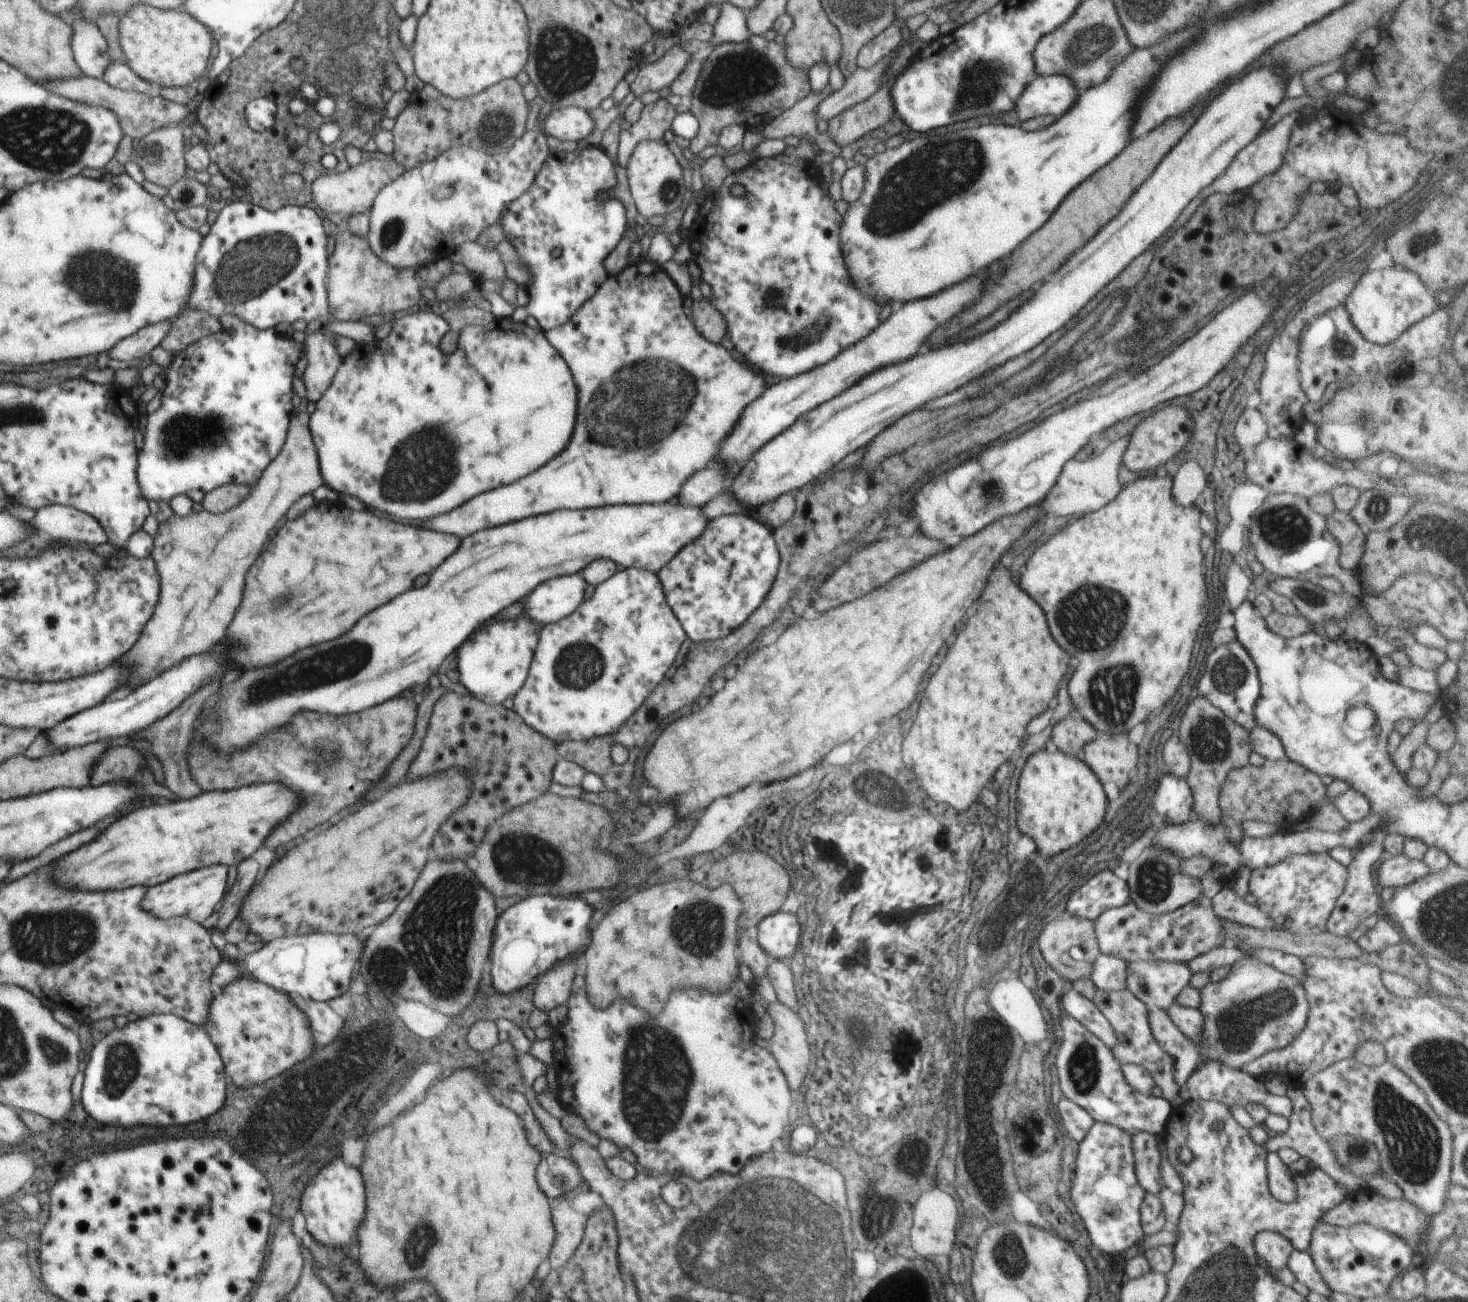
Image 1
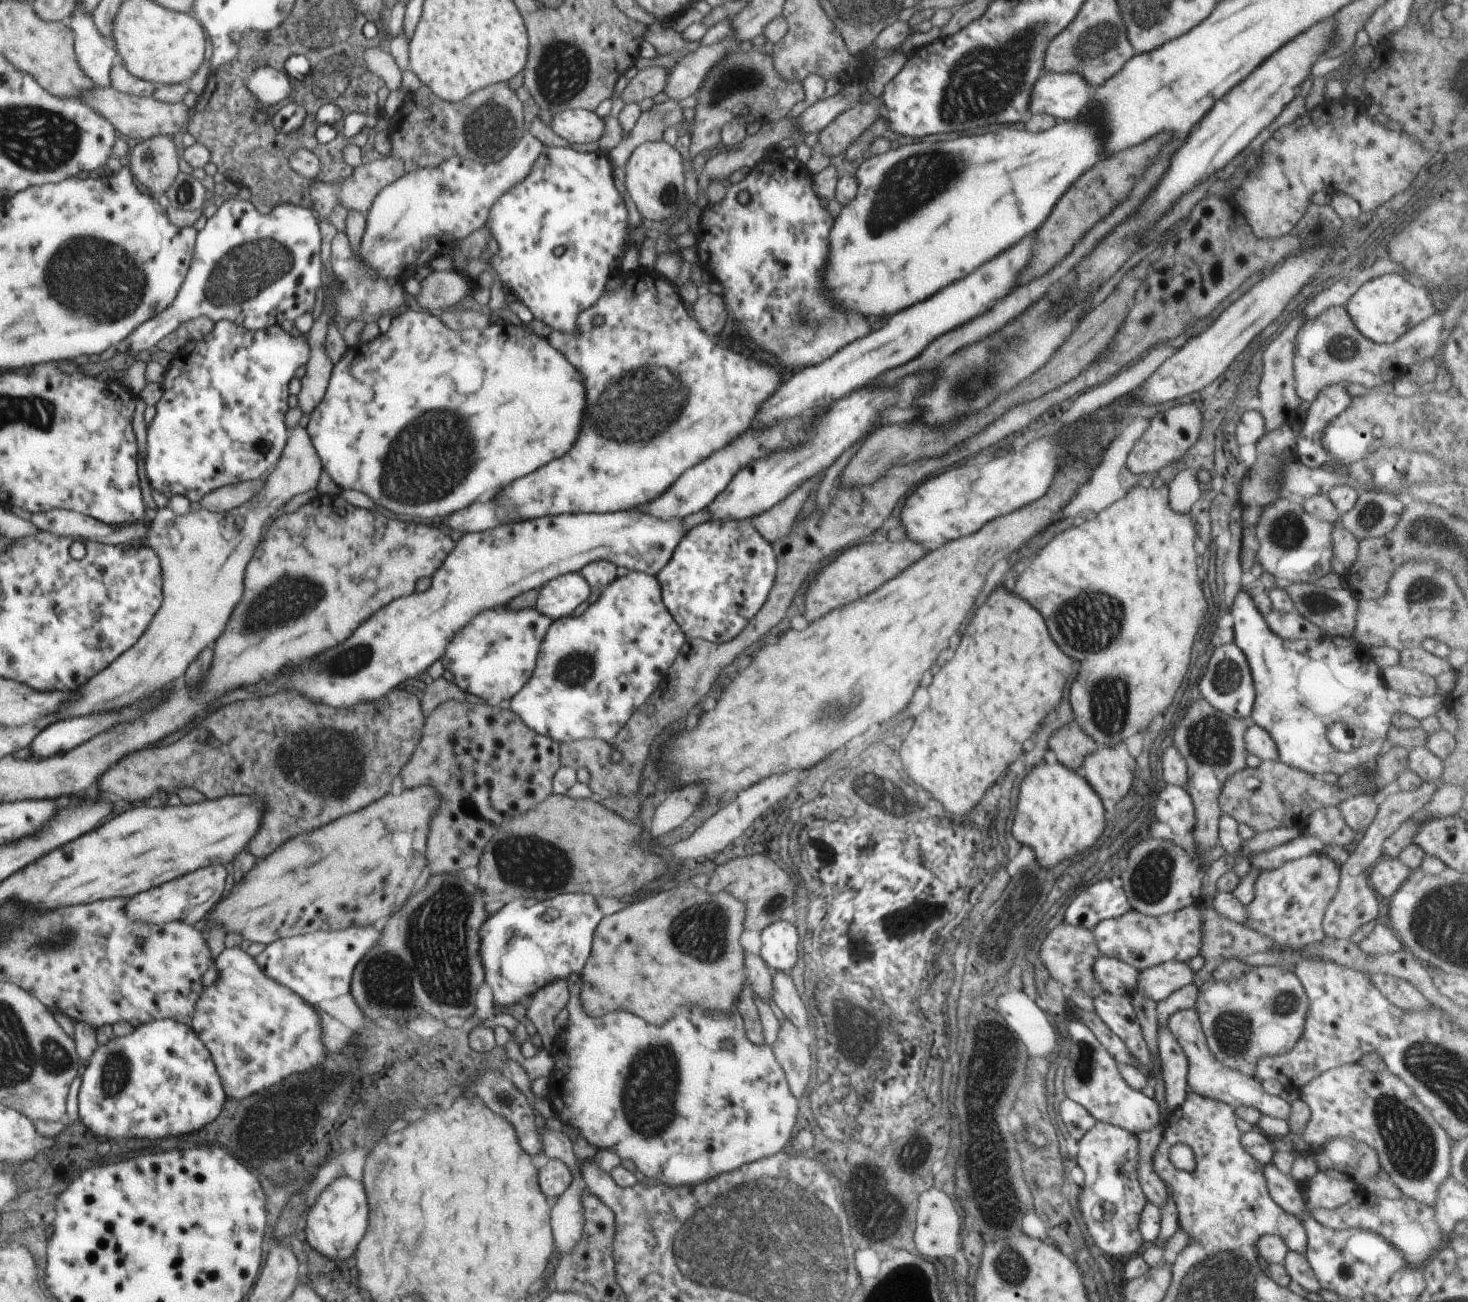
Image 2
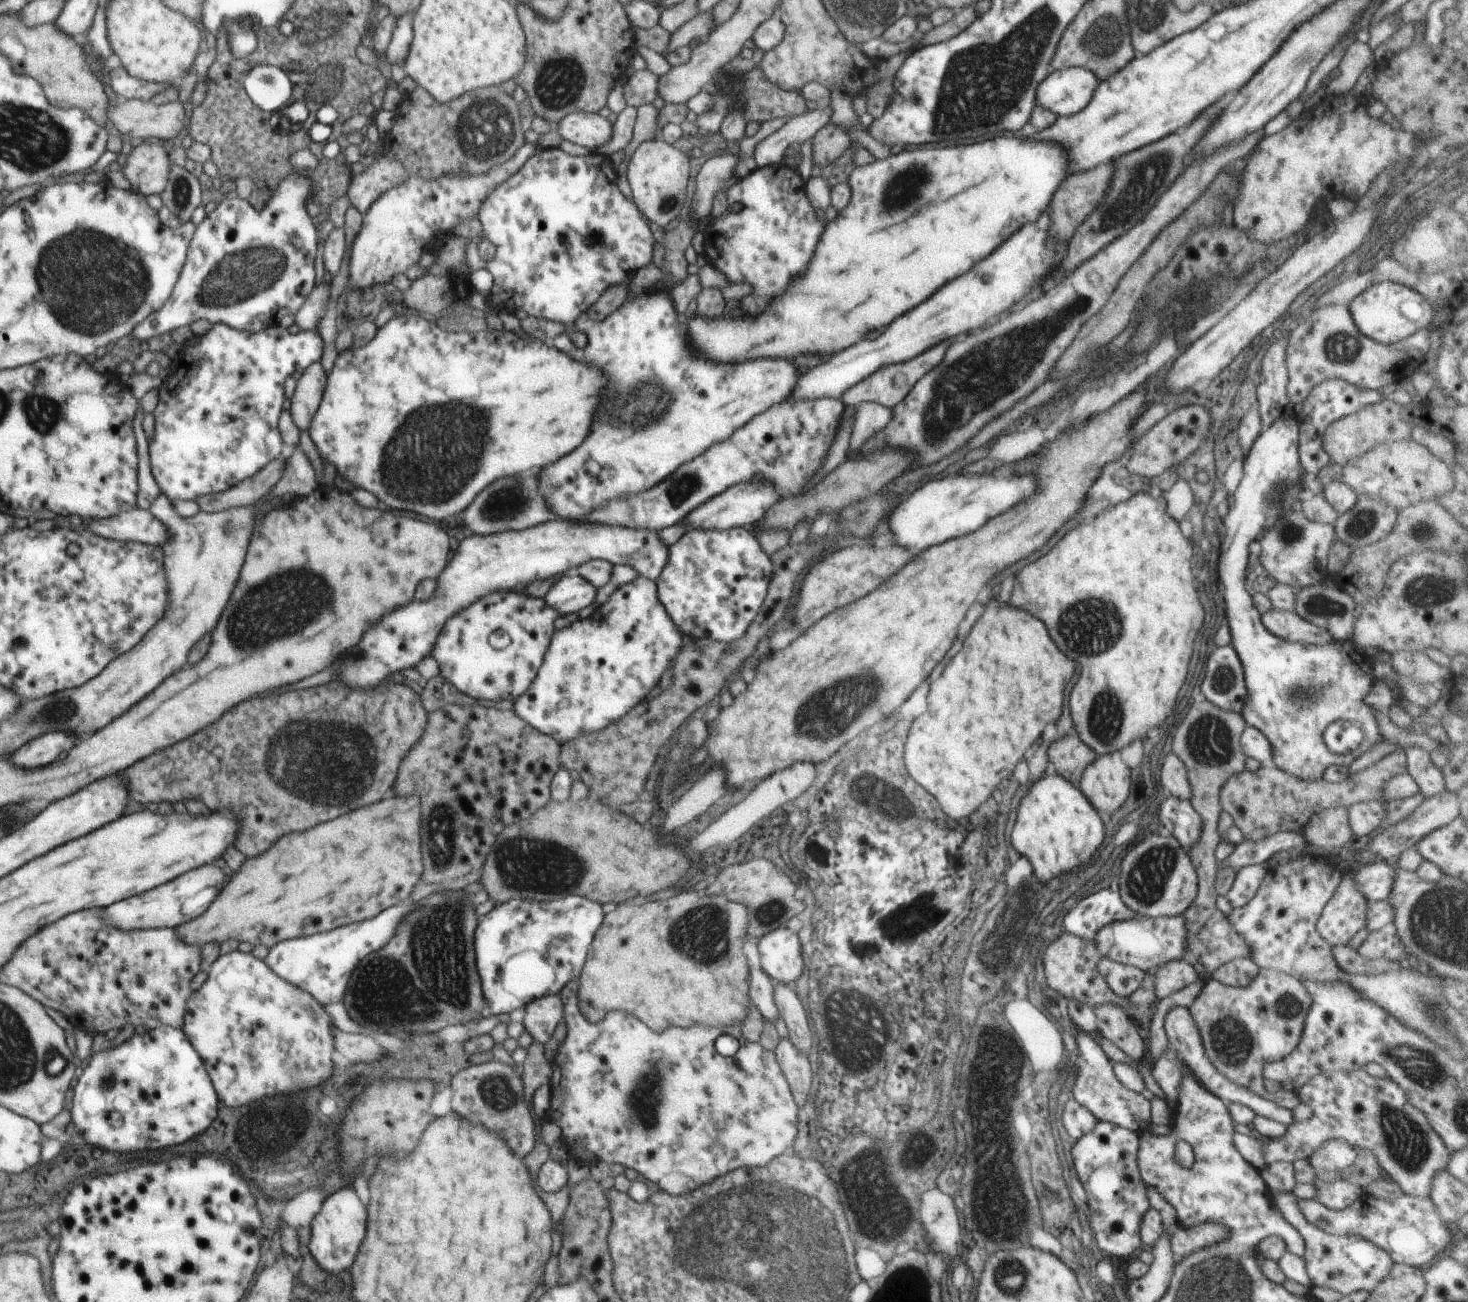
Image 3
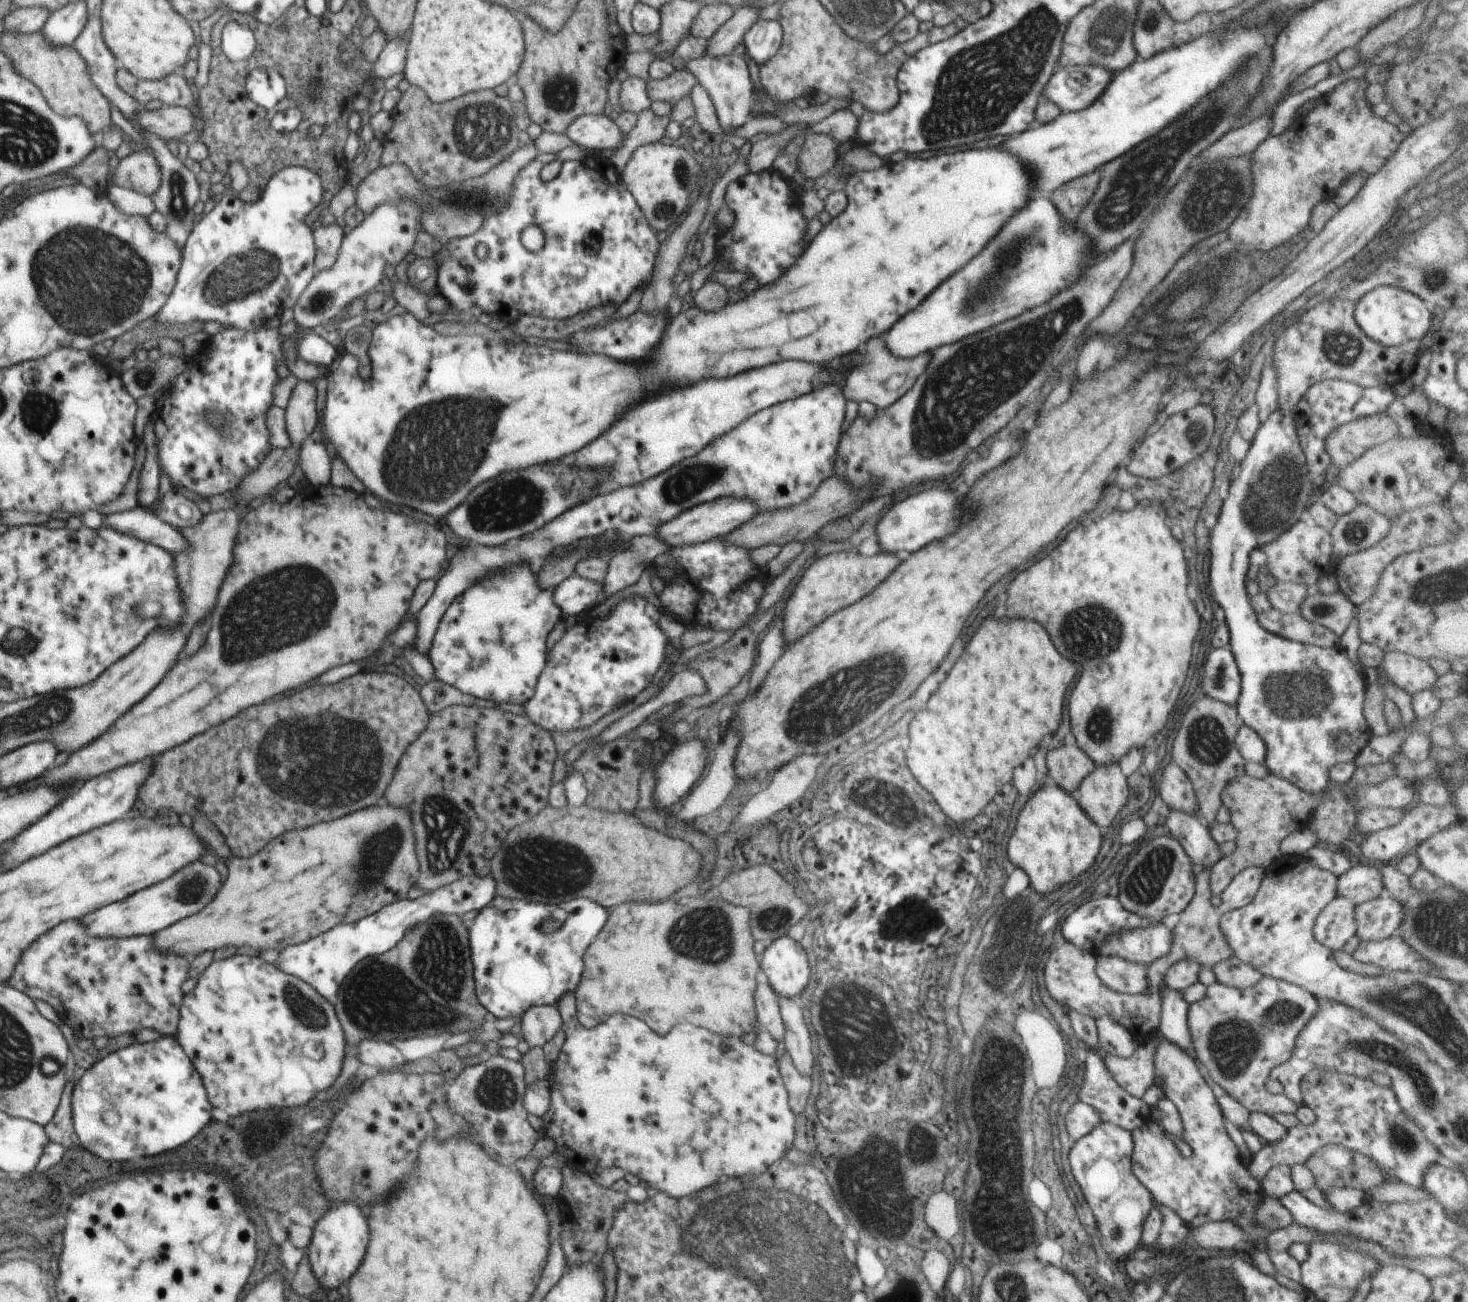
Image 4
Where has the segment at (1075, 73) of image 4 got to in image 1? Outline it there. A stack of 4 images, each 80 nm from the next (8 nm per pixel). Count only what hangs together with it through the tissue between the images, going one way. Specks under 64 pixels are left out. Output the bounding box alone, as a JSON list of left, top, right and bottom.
[1014,75,1078,120]

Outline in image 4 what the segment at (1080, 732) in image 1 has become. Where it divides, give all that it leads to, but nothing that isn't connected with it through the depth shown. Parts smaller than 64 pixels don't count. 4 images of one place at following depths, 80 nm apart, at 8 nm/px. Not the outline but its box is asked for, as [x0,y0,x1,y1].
[1048,745,1095,796]

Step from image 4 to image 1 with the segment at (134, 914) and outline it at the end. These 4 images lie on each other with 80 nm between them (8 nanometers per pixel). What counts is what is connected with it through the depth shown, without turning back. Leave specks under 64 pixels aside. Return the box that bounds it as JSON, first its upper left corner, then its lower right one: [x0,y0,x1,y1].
[142,864,228,922]

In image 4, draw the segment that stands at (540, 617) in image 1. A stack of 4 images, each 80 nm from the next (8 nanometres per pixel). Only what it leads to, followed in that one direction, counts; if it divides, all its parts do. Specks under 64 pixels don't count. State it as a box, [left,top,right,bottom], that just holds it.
[553,573,607,618]

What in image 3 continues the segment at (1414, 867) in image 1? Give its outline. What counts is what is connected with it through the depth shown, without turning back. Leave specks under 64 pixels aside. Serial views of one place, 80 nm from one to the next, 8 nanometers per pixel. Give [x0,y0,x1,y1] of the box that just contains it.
[1355,860,1395,901]

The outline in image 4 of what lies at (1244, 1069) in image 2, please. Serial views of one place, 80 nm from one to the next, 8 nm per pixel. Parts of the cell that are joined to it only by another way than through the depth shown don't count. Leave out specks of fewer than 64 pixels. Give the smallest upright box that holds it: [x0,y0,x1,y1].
[1187,977,1321,1114]

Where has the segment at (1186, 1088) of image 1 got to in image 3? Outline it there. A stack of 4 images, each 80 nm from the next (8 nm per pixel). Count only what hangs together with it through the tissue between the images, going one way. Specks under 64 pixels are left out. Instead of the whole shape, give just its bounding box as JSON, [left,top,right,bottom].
[1163,1006,1295,1127]

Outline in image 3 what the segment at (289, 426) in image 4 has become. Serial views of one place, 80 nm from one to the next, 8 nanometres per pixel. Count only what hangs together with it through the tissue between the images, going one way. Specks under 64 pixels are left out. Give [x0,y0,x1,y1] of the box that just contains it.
[290,361,327,430]

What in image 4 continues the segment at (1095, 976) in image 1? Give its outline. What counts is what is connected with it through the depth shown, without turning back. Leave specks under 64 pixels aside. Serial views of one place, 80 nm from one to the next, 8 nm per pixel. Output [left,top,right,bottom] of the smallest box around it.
[1096,954,1148,995]

